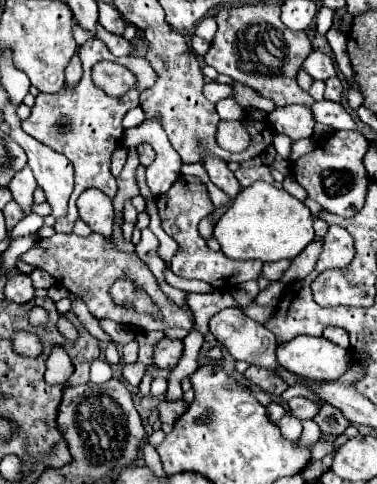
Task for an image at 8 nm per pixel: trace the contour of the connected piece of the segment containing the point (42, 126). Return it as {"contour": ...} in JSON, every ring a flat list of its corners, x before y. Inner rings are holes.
{"contour":[[94,38,79,47,79,56,83,65,82,80,72,86,72,88,64,88,60,92,54,94,38,94,36,96,36,106,32,108,32,114,28,120,22,122,22,130,26,134,30,134,32,138,40,140,42,144,50,146,52,150,64,154,72,166,74,166,74,174,76,174,76,186,74,192,70,196,68,202,68,216,62,220,56,220,54,230,56,232,72,232,72,226,78,218,78,210,76,210,76,198,86,190,86,188,98,188,102,192,106,192,110,198,116,196,116,178,110,172,110,160,112,160,112,152,122,144,122,118,130,108,138,106,138,94,144,88,154,86,154,82,158,80,158,74,154,74,150,62,144,56,124,56,124,58,116,58,102,40],[100,60,112,60,118,64,124,64,128,70,132,70,138,78,136,88,132,88,132,92,124,94,122,98,108,98,102,90,98,90,92,84,90,78,90,70,96,62]]}

